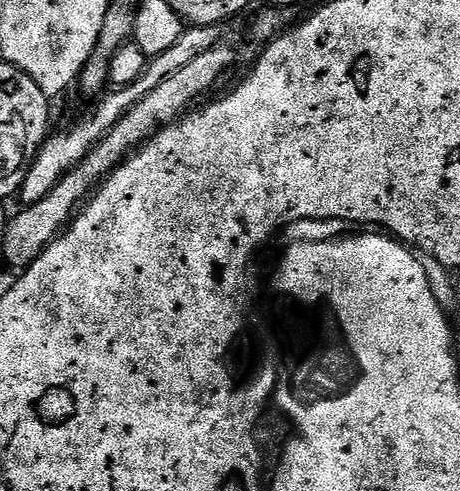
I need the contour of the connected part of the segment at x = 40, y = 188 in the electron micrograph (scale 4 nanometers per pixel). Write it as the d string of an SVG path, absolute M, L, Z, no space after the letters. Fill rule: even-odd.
M192 25L186 28L181 35L181 39L177 39L177 43L173 43L173 47L169 47L166 51L161 51L161 55L148 60L147 65L141 71L141 79L137 79L134 83L129 83L128 85L108 88L94 102L94 105L96 104L95 113L85 114L76 125L68 127L67 133L52 132L47 140L40 145L38 153L35 154L34 161L27 167L27 178L23 181L21 188L22 204L24 206L36 205L38 201L45 199L45 195L49 195L49 191L53 191L55 184L66 173L70 173L75 166L80 165L90 155L91 148L137 102L145 99L145 95L149 95L149 91L153 91L153 87L165 83L165 79L169 79L169 75L181 71L181 67L186 67L189 63L193 63L193 59L205 55L205 51L209 51L214 45L220 44L224 40L223 31L225 31L223 25Z

